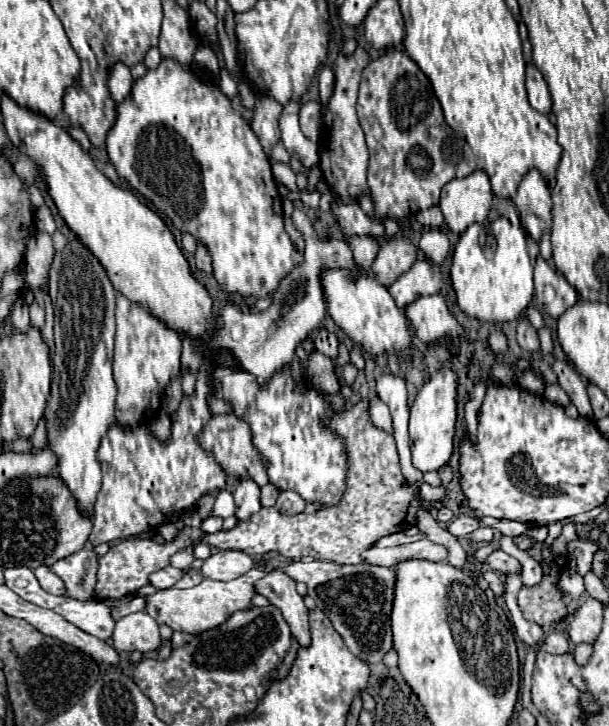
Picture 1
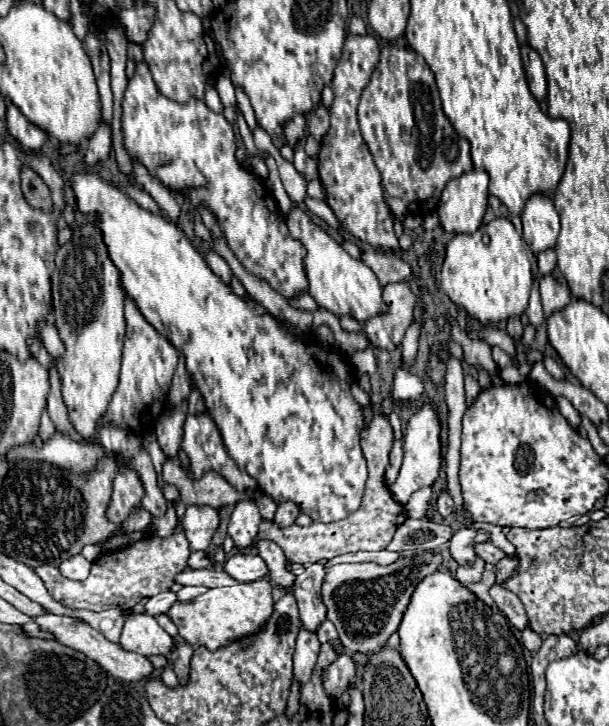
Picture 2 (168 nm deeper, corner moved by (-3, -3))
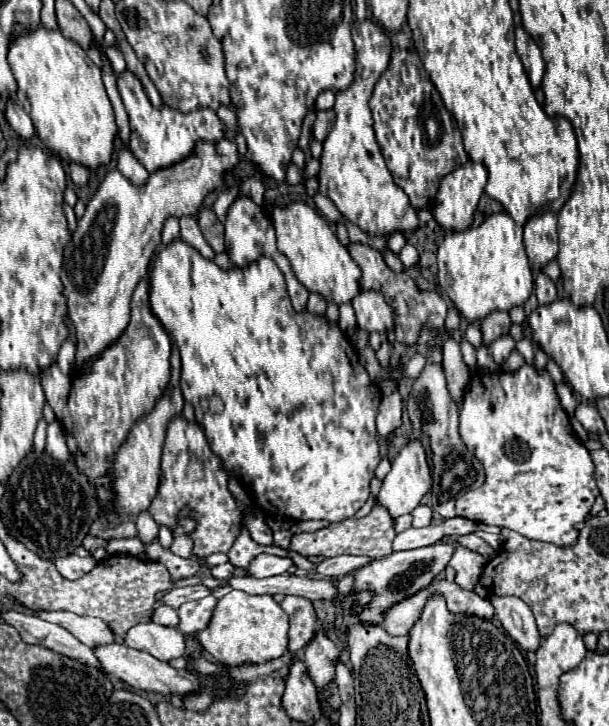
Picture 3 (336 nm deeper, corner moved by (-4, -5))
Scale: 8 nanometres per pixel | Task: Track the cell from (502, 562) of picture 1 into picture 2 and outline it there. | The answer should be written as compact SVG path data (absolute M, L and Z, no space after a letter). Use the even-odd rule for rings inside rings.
M486 541L486 543L476 543L474 549L476 549L476 555L478 555L480 559L484 559L486 563L492 563L492 565L496 565L500 559L506 557L506 553L504 553L502 549L494 547L490 541Z

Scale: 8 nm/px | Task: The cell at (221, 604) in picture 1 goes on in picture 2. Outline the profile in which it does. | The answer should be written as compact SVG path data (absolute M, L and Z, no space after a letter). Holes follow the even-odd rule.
M260 579L260 581L248 583L248 585L238 583L232 587L208 589L204 595L196 597L194 601L188 601L188 603L176 601L174 607L168 611L168 617L174 621L180 637L186 643L190 643L194 647L204 645L206 649L216 651L224 645L230 645L236 639L260 633L272 613L274 613L272 585L268 579Z

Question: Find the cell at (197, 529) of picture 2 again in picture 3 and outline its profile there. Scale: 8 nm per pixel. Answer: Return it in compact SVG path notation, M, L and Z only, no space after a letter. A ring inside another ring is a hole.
M175 417L167 429L167 437L163 445L163 461L161 461L161 483L149 511L157 523L173 529L179 509L183 505L189 505L195 511L199 525L193 531L195 521L189 519L189 515L181 517L181 525L173 529L173 543L169 547L171 553L179 557L189 557L193 551L193 555L205 559L217 551L227 553L231 549L240 531L241 512L235 499L227 491L227 481L229 481L229 473L221 465L221 459L209 449L209 443L205 441L205 433L201 433L201 425L189 423L185 417ZM191 531L193 531L191 537L195 541L195 549L189 537Z

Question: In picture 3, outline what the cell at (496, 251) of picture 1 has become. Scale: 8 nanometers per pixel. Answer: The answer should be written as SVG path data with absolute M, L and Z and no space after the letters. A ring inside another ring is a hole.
M503 209L501 213L489 215L479 227L471 227L461 233L449 233L439 245L437 251L439 287L449 295L449 299L455 303L455 307L467 321L481 321L493 311L511 311L513 307L523 305L529 299L533 291L533 275L523 245L523 228L524 226L517 226Z

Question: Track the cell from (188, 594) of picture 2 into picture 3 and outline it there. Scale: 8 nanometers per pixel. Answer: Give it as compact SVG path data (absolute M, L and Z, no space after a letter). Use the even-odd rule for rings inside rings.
M207 595L203 599L197 599L197 601L189 601L189 603L183 603L177 613L179 613L179 629L185 633L185 637L193 639L195 631L201 631L207 627L209 619L211 619L211 613L215 609L215 603L217 599L213 595Z

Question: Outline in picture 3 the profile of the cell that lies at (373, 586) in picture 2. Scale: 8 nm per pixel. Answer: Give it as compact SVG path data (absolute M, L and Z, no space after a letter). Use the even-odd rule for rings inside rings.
M439 541L429 547L391 553L385 559L371 561L369 565L357 569L353 573L353 577L355 577L353 593L369 591L369 593L373 593L373 601L369 601L369 605L365 605L365 609L361 609L361 613L353 613L355 619L363 625L381 625L381 613L385 613L385 609L389 609L389 605L395 605L397 601L403 601L405 597L413 597L413 593L419 593L421 589L425 589L425 585L431 585L431 581L439 573L445 571L445 567L453 555L453 549L455 549L453 543Z

